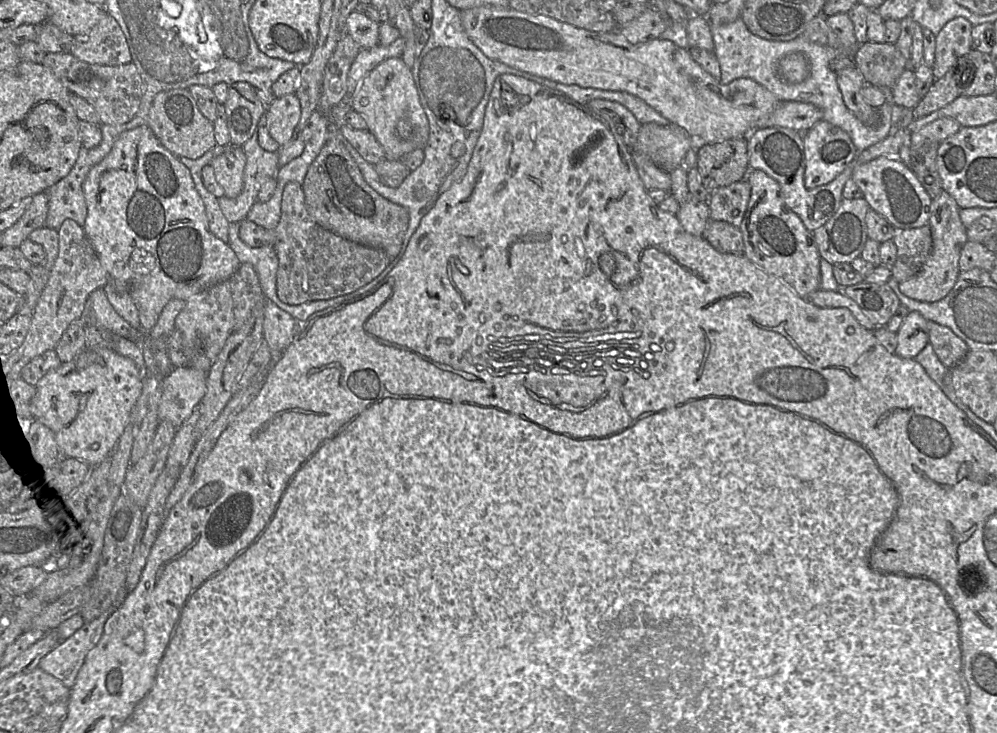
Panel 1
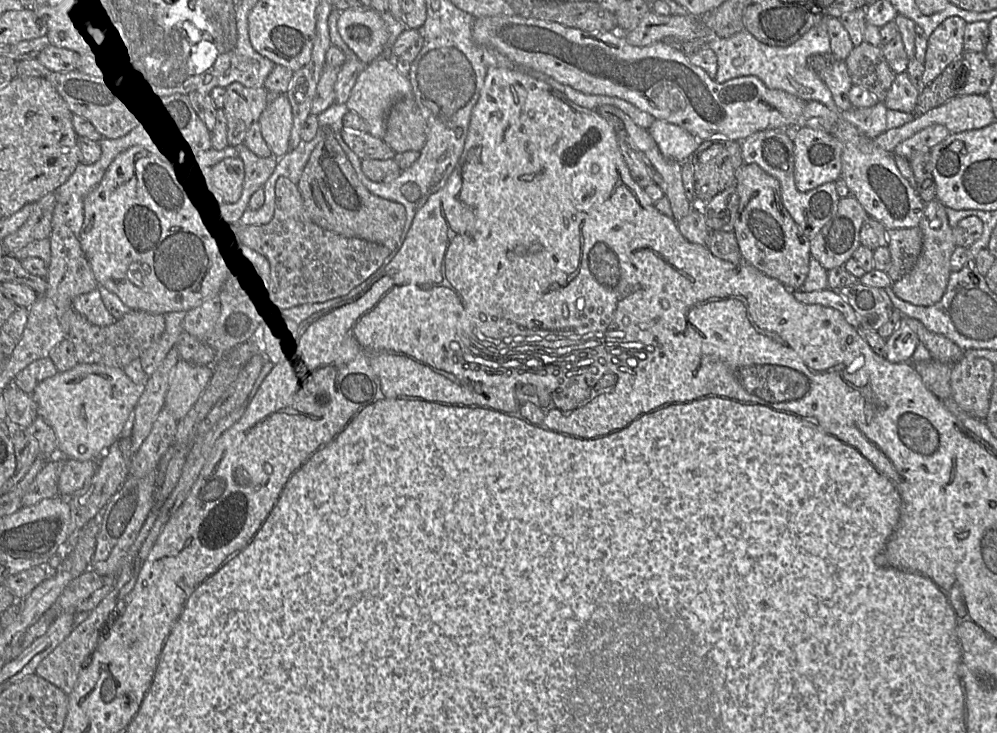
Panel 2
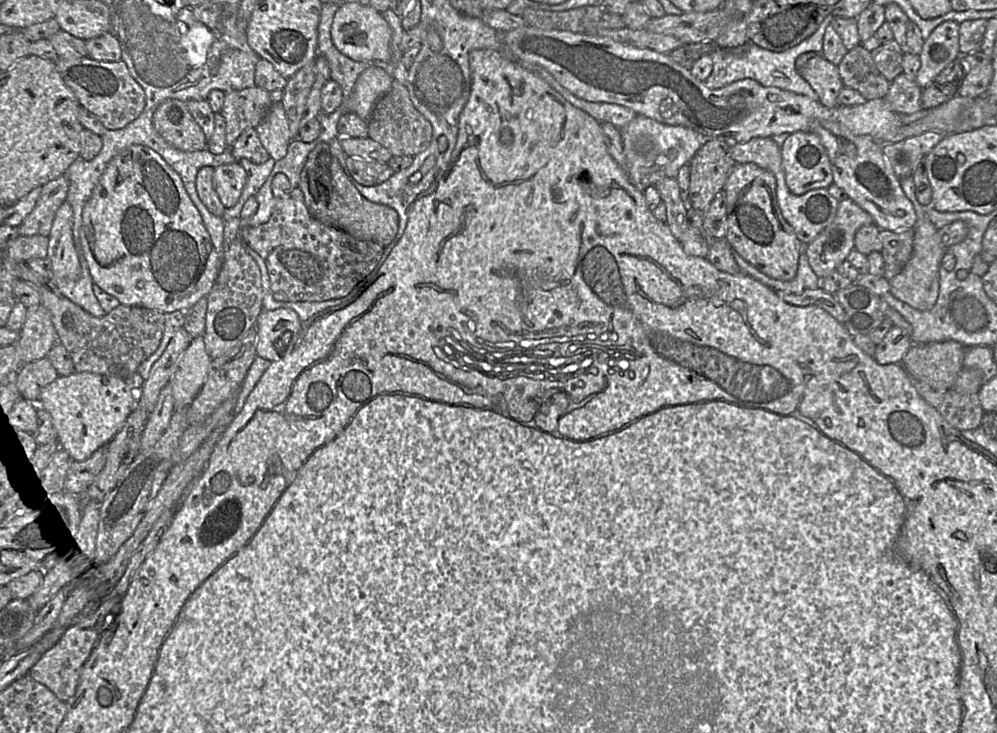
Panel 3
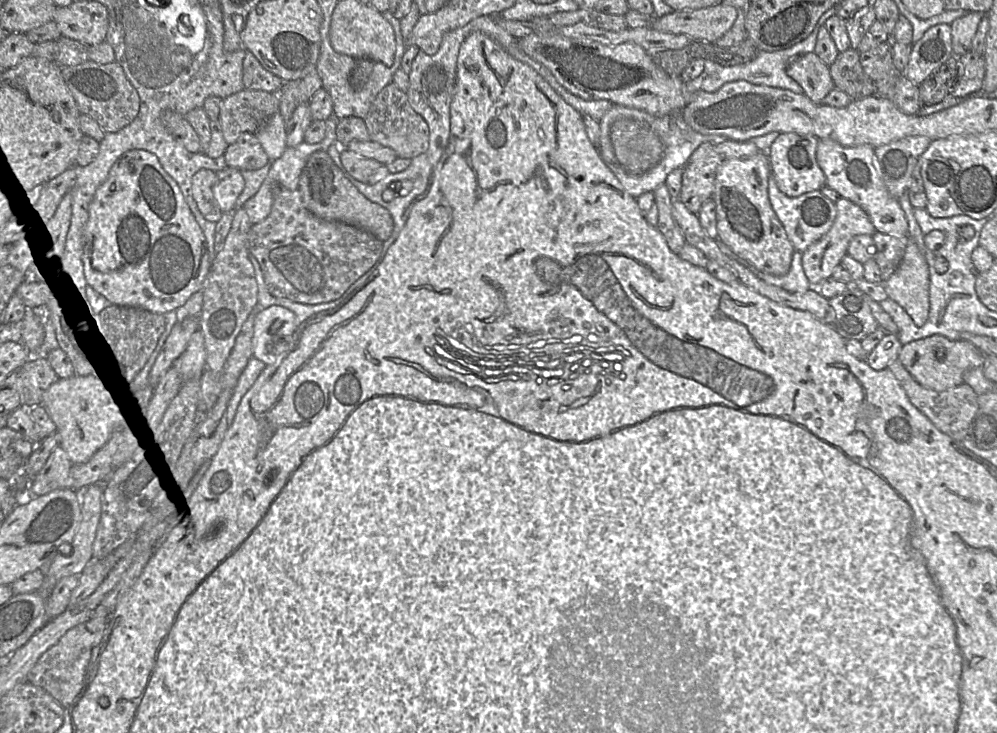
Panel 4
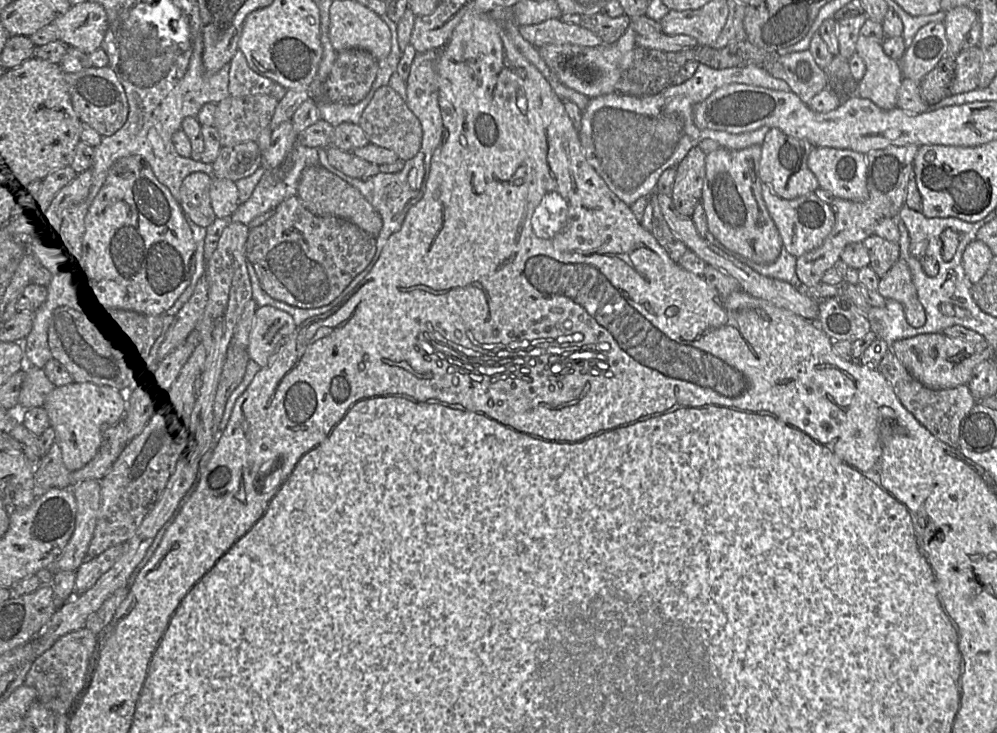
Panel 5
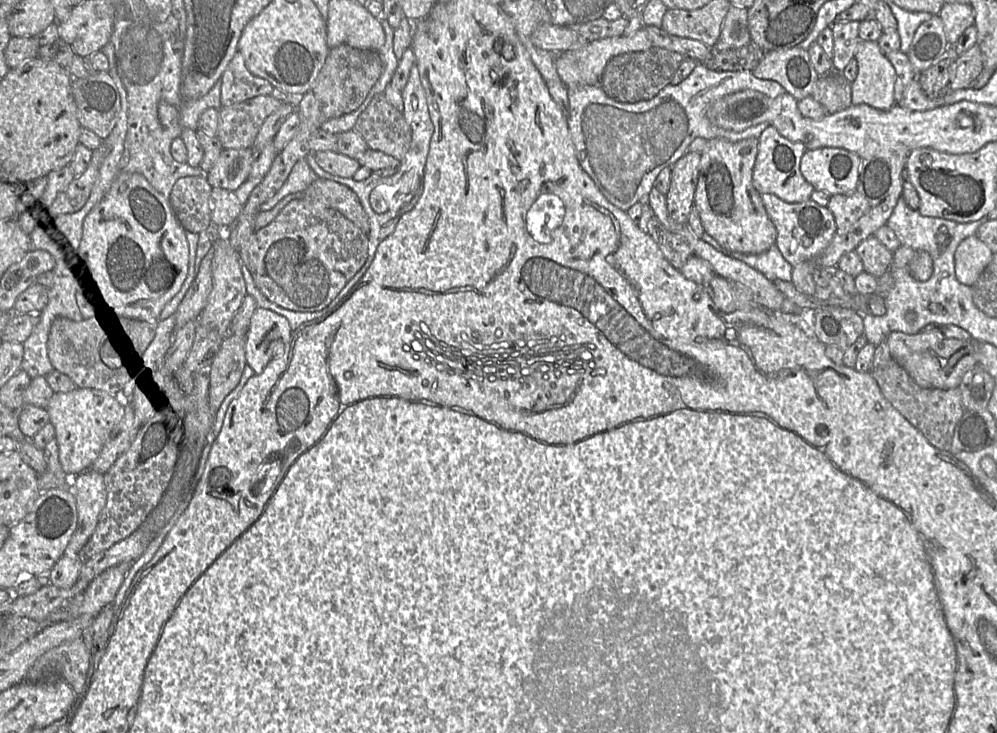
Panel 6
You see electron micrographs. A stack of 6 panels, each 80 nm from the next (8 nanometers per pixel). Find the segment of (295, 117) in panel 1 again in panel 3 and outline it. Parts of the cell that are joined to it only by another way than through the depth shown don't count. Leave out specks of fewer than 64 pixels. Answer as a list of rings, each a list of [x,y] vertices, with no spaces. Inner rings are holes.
[[[281,102],[272,103],[256,130],[270,158],[275,161],[281,160],[286,155],[291,142],[289,123]]]

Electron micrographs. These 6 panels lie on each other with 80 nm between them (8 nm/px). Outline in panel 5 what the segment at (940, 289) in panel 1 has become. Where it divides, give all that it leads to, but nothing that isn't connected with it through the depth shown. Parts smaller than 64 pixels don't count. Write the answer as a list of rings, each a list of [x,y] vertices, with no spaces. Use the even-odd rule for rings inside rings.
[[[903,258],[879,280],[877,291],[886,300],[893,299],[902,304],[907,322],[914,328],[925,324],[926,314],[917,295],[907,261]]]

